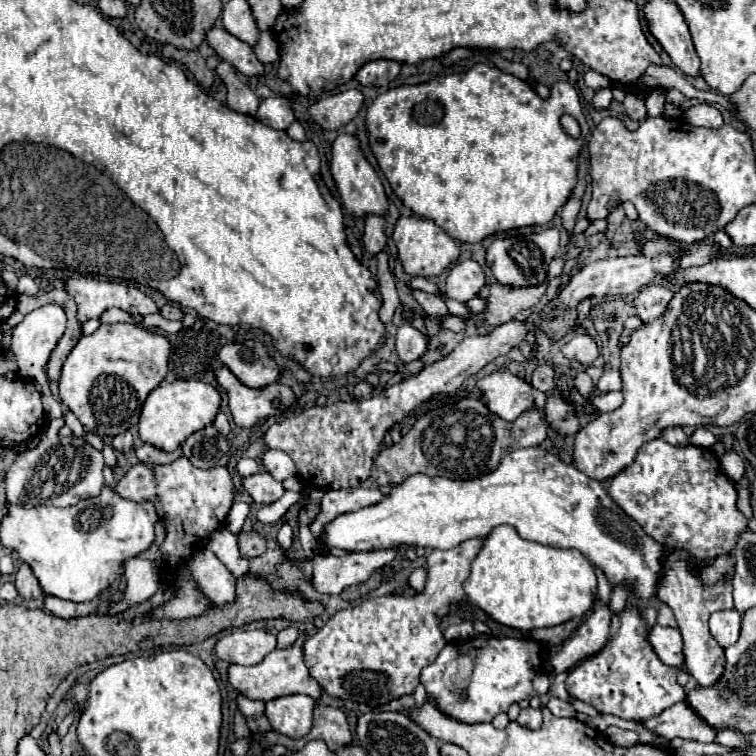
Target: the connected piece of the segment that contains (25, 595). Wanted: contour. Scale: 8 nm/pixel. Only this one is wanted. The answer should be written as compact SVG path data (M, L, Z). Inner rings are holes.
M21 564L21 568L17 570L17 578L15 578L15 588L19 592L19 596L23 600L31 600L31 598L41 598L43 590L37 582L37 578L33 576L31 568L27 564Z

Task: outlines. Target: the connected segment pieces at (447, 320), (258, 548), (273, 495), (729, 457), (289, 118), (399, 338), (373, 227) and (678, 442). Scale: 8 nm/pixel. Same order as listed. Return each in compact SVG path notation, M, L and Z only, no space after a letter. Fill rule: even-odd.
M447 312L445 316L439 318L439 322L441 322L441 326L443 326L445 330L451 330L451 332L463 332L469 320L467 320L467 318L461 318L461 316L457 316L457 314Z
M251 530L251 532L241 532L237 536L239 540L239 548L241 548L241 554L245 558L257 558L261 556L265 550L267 550L267 534L265 532L257 532L257 530Z
M267 472L243 478L243 488L251 494L251 498L257 504L273 504L285 494L283 482L271 478L271 474L267 474Z
M725 452L725 456L721 458L721 470L723 470L723 474L729 478L729 482L735 486L735 490L739 490L741 478L743 478L743 474L745 474L743 460L741 460L735 452Z
M267 98L261 102L257 118L273 130L286 130L295 121L295 115L291 107L283 107L285 104L287 100L283 98Z
M401 324L395 334L395 350L401 362L413 362L427 352L425 336L411 324Z
M367 216L363 234L365 254L379 254L385 248L385 218Z
M669 428L663 432L663 440L671 446L691 446L689 436L683 432L683 428Z

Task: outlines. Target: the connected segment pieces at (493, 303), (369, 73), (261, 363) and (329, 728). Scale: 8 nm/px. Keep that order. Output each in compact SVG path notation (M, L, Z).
M553 258L553 262L549 264L549 270L547 270L547 278L539 286L515 288L515 286L503 286L499 282L485 284L483 290L479 290L479 294L477 294L479 298L483 298L487 302L485 310L475 314L481 318L479 324L485 328L499 326L499 324L507 322L509 318L513 318L517 312L533 308L543 298L547 284L563 272L563 266L565 266L563 258Z
M375 60L367 62L357 72L357 82L361 86L389 86L401 72L401 64L393 60Z
M255 340L225 344L219 350L219 360L249 388L263 388L279 378L279 366L267 354L265 346Z
M315 704L311 732L307 736L303 736L301 740L287 738L285 746L289 748L289 752L299 752L311 740L323 740L331 752L335 752L343 746L349 746L353 742L353 734L351 734L347 716L341 710Z

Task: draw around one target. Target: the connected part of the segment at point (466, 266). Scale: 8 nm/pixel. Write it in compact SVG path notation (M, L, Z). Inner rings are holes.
M475 260L457 262L447 276L447 296L455 298L457 302L471 300L477 290L485 284L485 274Z

